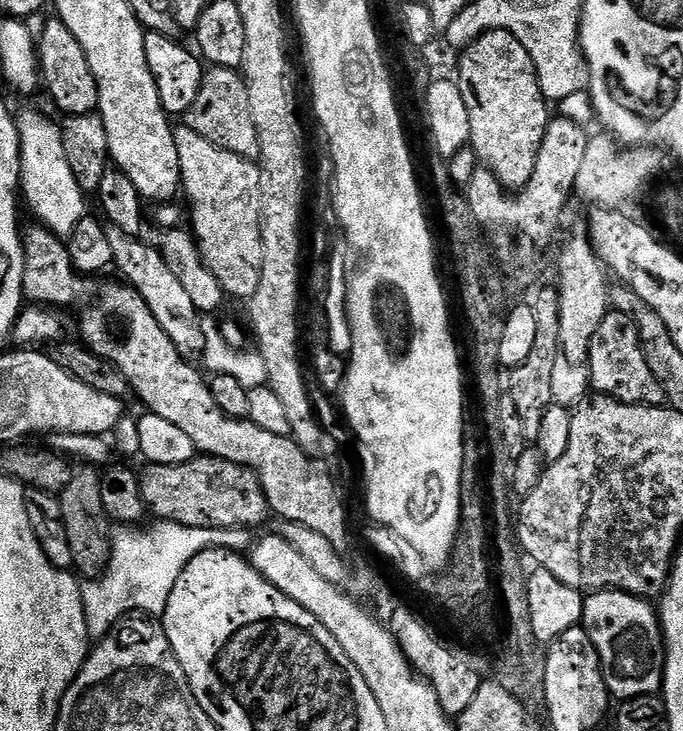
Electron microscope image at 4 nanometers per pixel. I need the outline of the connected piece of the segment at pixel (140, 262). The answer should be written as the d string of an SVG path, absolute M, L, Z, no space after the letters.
M108 228L108 237L110 238L110 250L112 251L112 263L118 269L124 271L123 279L150 306L150 314L162 330L166 331L166 336L174 342L175 348L187 360L194 360L201 357L204 353L205 342L208 337L200 320L202 314L194 306L194 301L186 295L186 289L178 283L178 277L166 266L164 259L155 251L152 252L143 244L143 239L122 234L122 230L117 228Z

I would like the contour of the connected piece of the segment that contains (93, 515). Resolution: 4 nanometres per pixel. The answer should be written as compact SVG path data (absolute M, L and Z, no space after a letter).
M73 467L70 482L58 497L62 522L66 522L66 538L70 542L70 551L74 553L72 568L84 578L103 576L112 557L114 528L106 514L106 506L102 506L100 477L101 473L95 467Z

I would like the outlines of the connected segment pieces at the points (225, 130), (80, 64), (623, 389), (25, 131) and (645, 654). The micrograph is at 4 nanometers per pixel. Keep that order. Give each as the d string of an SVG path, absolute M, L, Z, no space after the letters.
M209 67L202 78L202 86L198 86L198 98L194 98L194 103L190 105L190 110L184 113L182 120L187 128L194 130L194 134L202 134L206 142L214 142L214 146L230 150L247 160L259 161L258 130L254 130L254 118L250 118L250 96L246 94L243 75L237 69Z
M51 18L44 24L44 29L38 32L38 67L42 77L43 87L48 87L48 96L56 103L56 108L64 116L90 114L99 109L98 82L94 82L94 74L90 70L90 62L86 62L86 50L66 30L59 18Z
M610 310L606 318L602 318L602 326L598 326L592 339L588 365L592 371L591 387L597 393L621 400L623 404L660 406L665 403L662 386L658 378L654 378L650 366L646 366L646 356L642 354L636 327L626 314Z
M24 112L19 113L18 119L16 121L16 129L20 135L20 192L22 193L23 203L26 205L28 203L28 208L37 216L39 223L45 228L49 228L55 236L61 238L67 238L69 234L74 230L74 226L78 226L78 222L86 214L86 208L84 208L84 200L86 200L86 194L78 186L78 182L74 178L74 170L70 170L70 162L66 162L66 150L62 150L62 138L60 137L60 129L55 123L51 124L44 116L39 116L36 112Z
M605 590L585 595L582 600L584 620L582 627L590 634L594 650L598 650L600 669L604 672L604 681L609 697L617 701L656 696L664 686L664 634L660 630L660 618L655 607L647 599L631 596L628 592Z

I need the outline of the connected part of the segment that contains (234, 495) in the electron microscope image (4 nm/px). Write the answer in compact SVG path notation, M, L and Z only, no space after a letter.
M197 454L190 462L181 464L148 464L145 472L139 473L140 493L144 499L145 509L152 512L157 521L166 524L177 524L187 528L246 528L256 527L270 516L266 494L260 480L250 468L243 468L226 458L214 458Z

